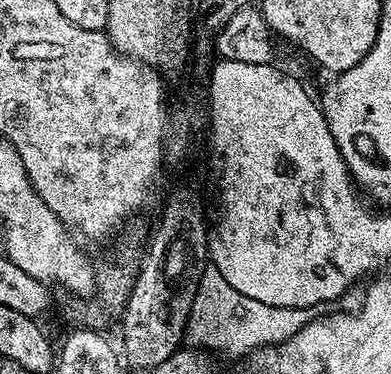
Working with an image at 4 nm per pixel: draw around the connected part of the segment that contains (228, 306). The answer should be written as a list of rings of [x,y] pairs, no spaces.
[[[208,269],[200,279],[198,293],[190,309],[186,339],[193,348],[204,353],[225,351],[228,355],[247,357],[259,347],[272,347],[294,337],[294,333],[298,333],[298,329],[308,322],[310,315],[305,308],[262,305],[262,301],[254,301],[254,297],[238,293],[238,289],[228,284],[222,273]]]

